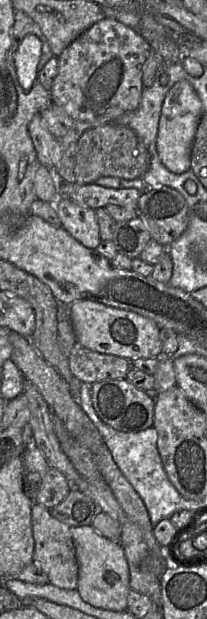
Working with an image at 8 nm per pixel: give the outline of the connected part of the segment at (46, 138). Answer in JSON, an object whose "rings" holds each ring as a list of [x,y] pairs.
{"rings":[[[40,113],[32,117],[28,131],[39,163],[50,169],[55,168],[61,159],[61,147],[58,139],[46,128]]]}

